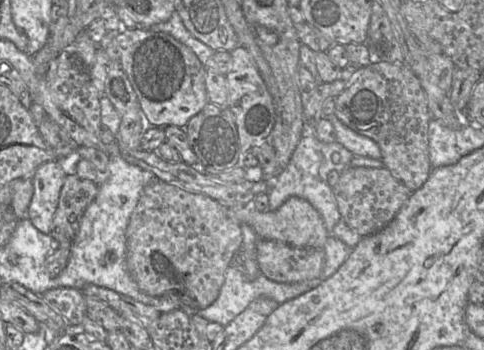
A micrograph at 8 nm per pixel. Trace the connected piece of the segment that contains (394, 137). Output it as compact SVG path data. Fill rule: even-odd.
M379 62L361 67L348 86L334 98L334 114L347 127L379 145L380 159L384 167L410 191L420 189L427 181L432 170L429 161L428 127L433 117L428 108L426 95L408 66Z

